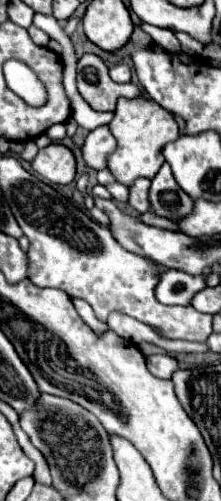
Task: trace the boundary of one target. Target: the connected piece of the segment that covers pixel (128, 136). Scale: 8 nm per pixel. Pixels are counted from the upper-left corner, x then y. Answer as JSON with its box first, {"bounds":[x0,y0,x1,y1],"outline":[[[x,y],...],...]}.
{"bounds":[107,93,179,185],"outline":[[[141,93],[135,99],[121,97],[117,101],[115,117],[109,123],[109,127],[113,137],[117,139],[117,149],[109,155],[107,167],[123,185],[131,185],[137,177],[151,179],[165,161],[161,153],[163,145],[179,137],[179,125],[175,121],[175,115],[163,109],[161,105],[155,105],[155,101],[151,101],[151,97],[147,97],[145,93]]]}

